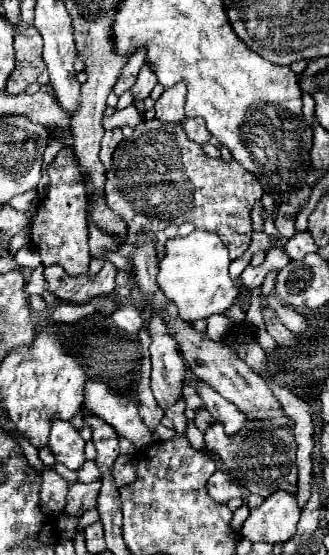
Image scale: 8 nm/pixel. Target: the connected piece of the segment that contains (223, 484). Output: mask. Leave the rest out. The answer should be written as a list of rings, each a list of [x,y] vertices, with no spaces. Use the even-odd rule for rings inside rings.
[[[216,470],[210,478],[208,478],[208,484],[206,484],[206,490],[210,494],[212,500],[216,502],[228,502],[232,498],[242,498],[242,490],[234,484],[234,480],[222,472],[222,470]]]

